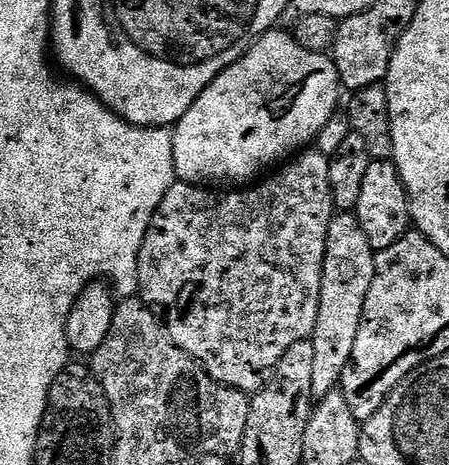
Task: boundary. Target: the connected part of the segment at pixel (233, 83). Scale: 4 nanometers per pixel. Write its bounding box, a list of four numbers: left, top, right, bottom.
[172,29,343,189]

